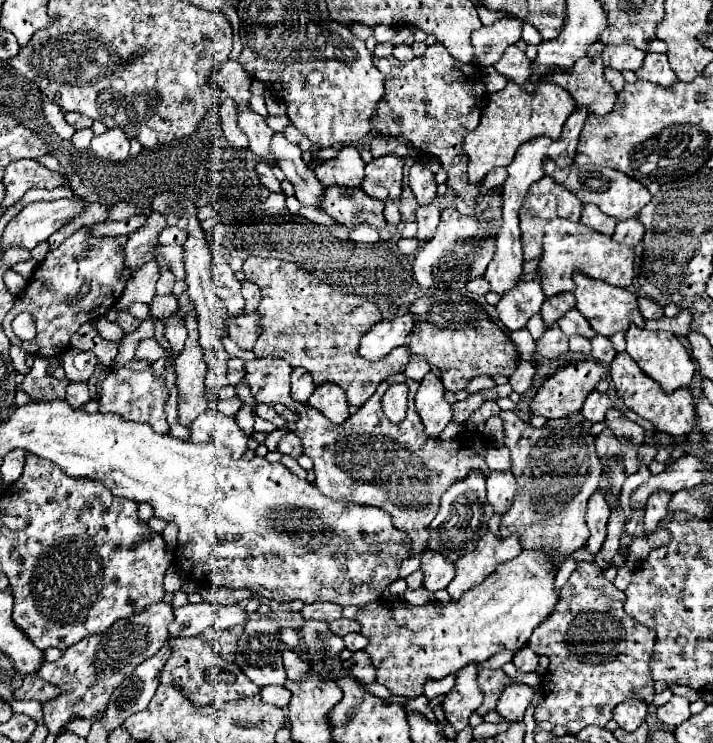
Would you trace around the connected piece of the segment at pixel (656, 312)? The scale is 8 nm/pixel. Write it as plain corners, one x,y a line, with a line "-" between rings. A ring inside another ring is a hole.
638,298
638,306
640,306
640,312
642,316
648,320
648,318
662,318
662,306
650,298

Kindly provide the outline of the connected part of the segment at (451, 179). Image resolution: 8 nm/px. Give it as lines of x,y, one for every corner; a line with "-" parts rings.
442,44
428,46
424,56
410,62
400,62
390,56
374,58
374,64
385,76
385,94
378,104
376,120
370,122
372,128
384,136
402,136
418,152
438,158
448,172
446,186
468,206
476,206
482,196
484,180
470,184
466,174
468,158
462,152
462,140
478,126
484,108
486,86
480,78
480,68
454,60

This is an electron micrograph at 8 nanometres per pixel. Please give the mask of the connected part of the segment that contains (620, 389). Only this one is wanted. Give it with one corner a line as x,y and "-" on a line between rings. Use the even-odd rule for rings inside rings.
618,352
614,356
614,360
610,362
610,378
612,378
612,382
616,386
616,394
622,398
622,402
632,412
642,416
644,420
650,420
656,426
656,430
676,436
676,442
682,442
686,438
686,434
692,432
694,402
690,388
680,388
680,390
674,390
672,394
666,394
652,378
648,378
648,376
644,376
644,372
640,372
638,364
632,358
628,358
626,352

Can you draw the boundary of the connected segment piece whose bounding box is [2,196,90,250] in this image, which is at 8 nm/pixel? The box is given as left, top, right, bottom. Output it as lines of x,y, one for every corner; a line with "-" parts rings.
74,196
54,202
32,202
20,210
20,214
8,222
2,242
4,246
20,246
32,250
38,242
48,240
50,234
80,216
90,202

